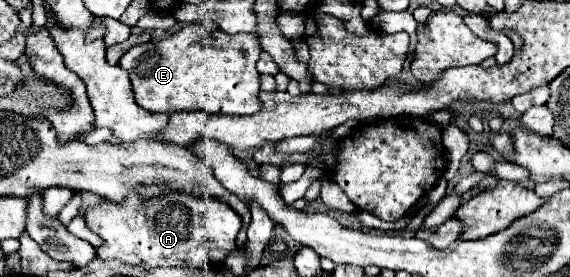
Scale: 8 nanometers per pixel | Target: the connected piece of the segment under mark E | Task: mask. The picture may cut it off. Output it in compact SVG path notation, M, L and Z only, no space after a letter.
M213 22L189 24L183 30L175 32L171 38L161 42L147 42L133 46L119 62L123 70L129 72L135 102L149 112L195 112L205 110L209 114L233 114L233 116L251 116L257 114L263 104L259 100L261 76L255 70L255 64L261 54L261 42L257 34L227 34L215 28Z

